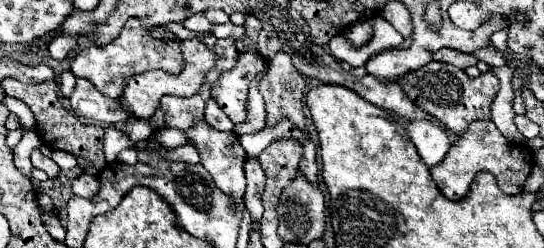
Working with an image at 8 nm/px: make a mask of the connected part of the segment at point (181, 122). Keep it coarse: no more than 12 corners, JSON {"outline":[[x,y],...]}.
{"outline":[[210,83],[194,97],[162,97],[148,121],[122,129],[136,143],[184,131],[232,205],[244,199],[246,151],[236,133],[204,121]]}

